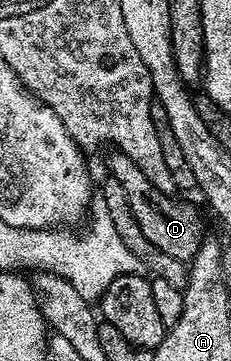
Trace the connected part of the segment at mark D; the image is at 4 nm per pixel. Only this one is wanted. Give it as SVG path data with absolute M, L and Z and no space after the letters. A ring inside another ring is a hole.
M113 151L111 155L108 160L108 172L116 179L117 186L124 191L123 199L130 206L138 222L138 230L142 230L148 241L158 246L158 250L162 250L162 254L170 254L170 258L191 262L198 254L201 239L205 235L195 206L183 204L180 200L172 200L176 198L167 192L159 192L151 184L150 178L146 178L146 174L142 174L142 170L138 170L138 166L134 166L130 158L126 158L126 154Z

